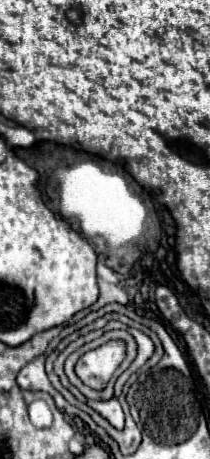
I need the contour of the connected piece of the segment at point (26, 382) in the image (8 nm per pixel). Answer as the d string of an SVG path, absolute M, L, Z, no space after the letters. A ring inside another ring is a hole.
M38 356L36 360L32 360L30 364L26 364L20 374L18 374L18 384L22 390L40 390L40 392L46 392L54 398L56 406L64 412L70 404L64 400L64 396L50 384L46 372L44 372L44 360L46 356Z

